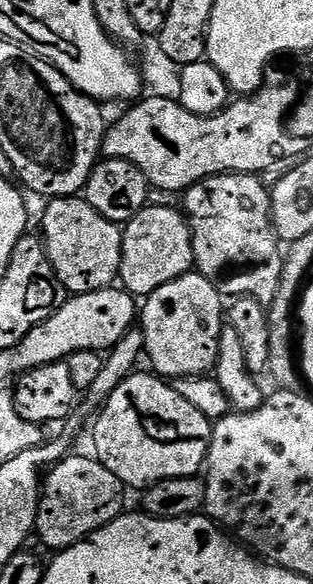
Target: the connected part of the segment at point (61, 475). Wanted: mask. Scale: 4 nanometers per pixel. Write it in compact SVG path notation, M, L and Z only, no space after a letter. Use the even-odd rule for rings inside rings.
M67 455L45 474L42 501L38 504L36 537L53 551L69 549L77 541L123 516L124 486L121 479L112 475L112 471L108 471L101 461L90 457Z

